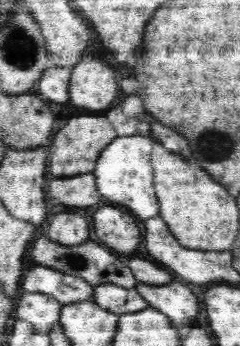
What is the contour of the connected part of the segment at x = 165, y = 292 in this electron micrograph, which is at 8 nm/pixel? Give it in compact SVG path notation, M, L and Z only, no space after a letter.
M173 281L169 285L159 286L138 283L135 289L149 302L150 306L167 314L171 323L175 325L192 327L195 323L189 323L189 321L193 321L201 311L199 299L183 283Z

